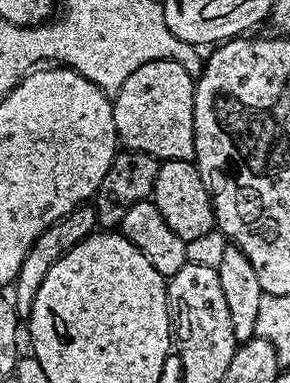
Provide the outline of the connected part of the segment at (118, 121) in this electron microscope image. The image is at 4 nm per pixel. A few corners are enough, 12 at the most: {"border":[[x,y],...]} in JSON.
{"border":[[146,63],[112,101],[119,144],[192,161],[193,74]]}

